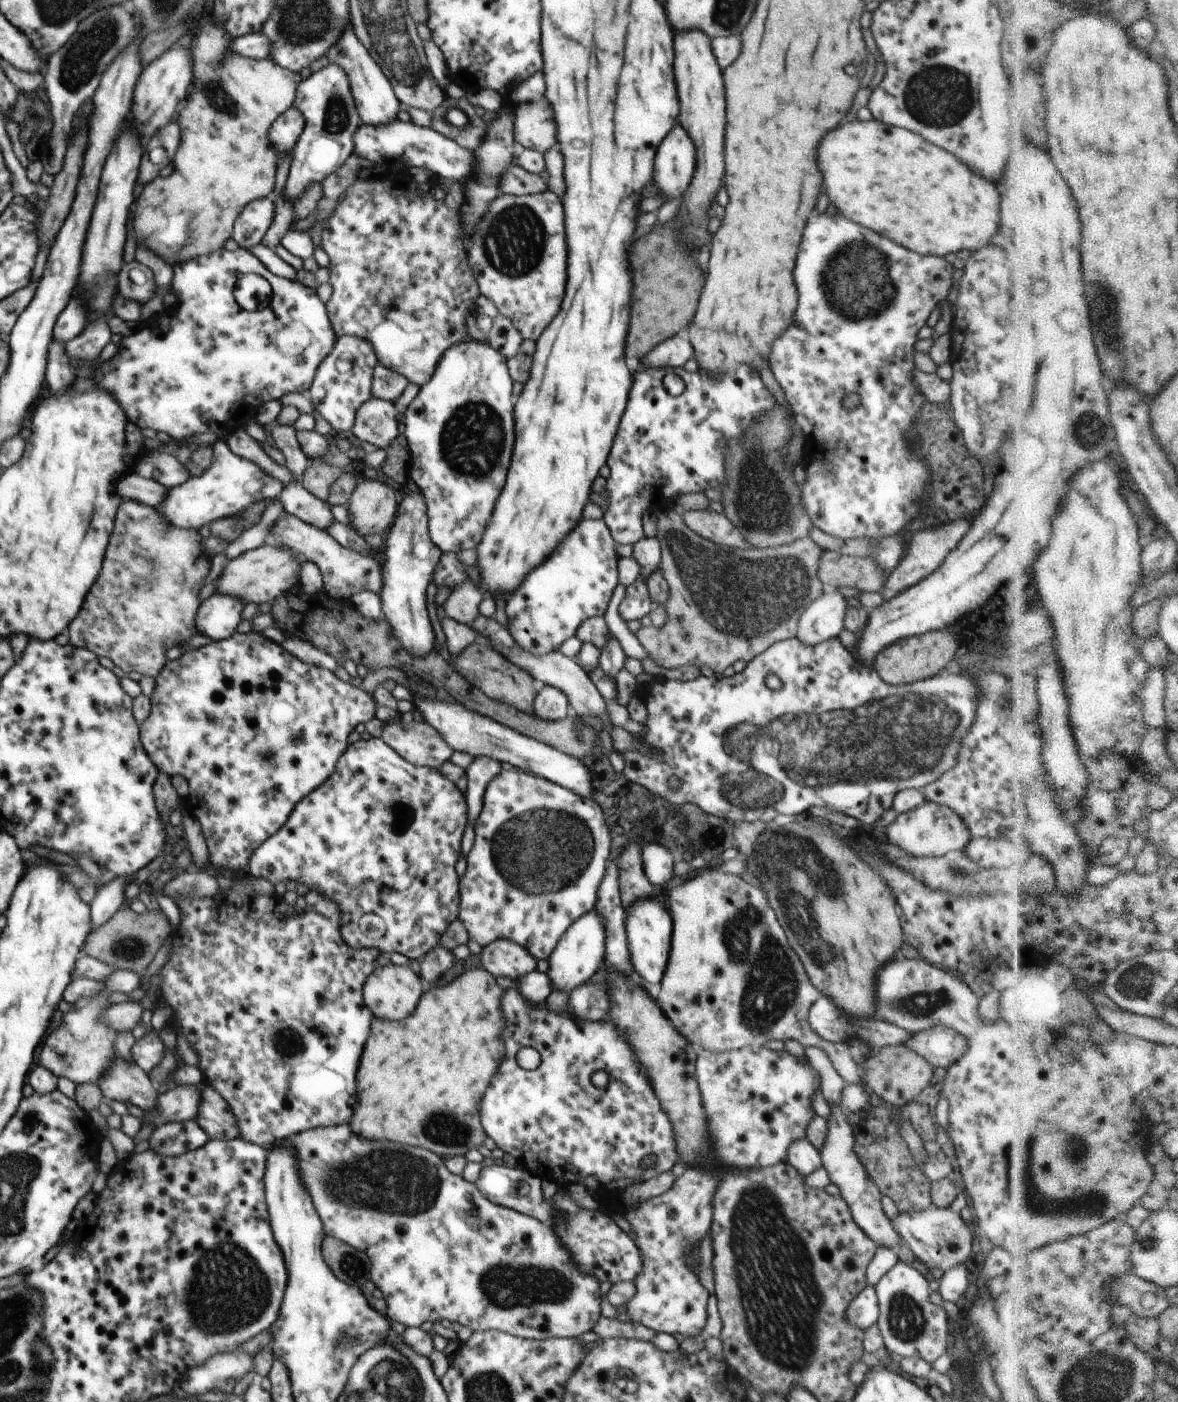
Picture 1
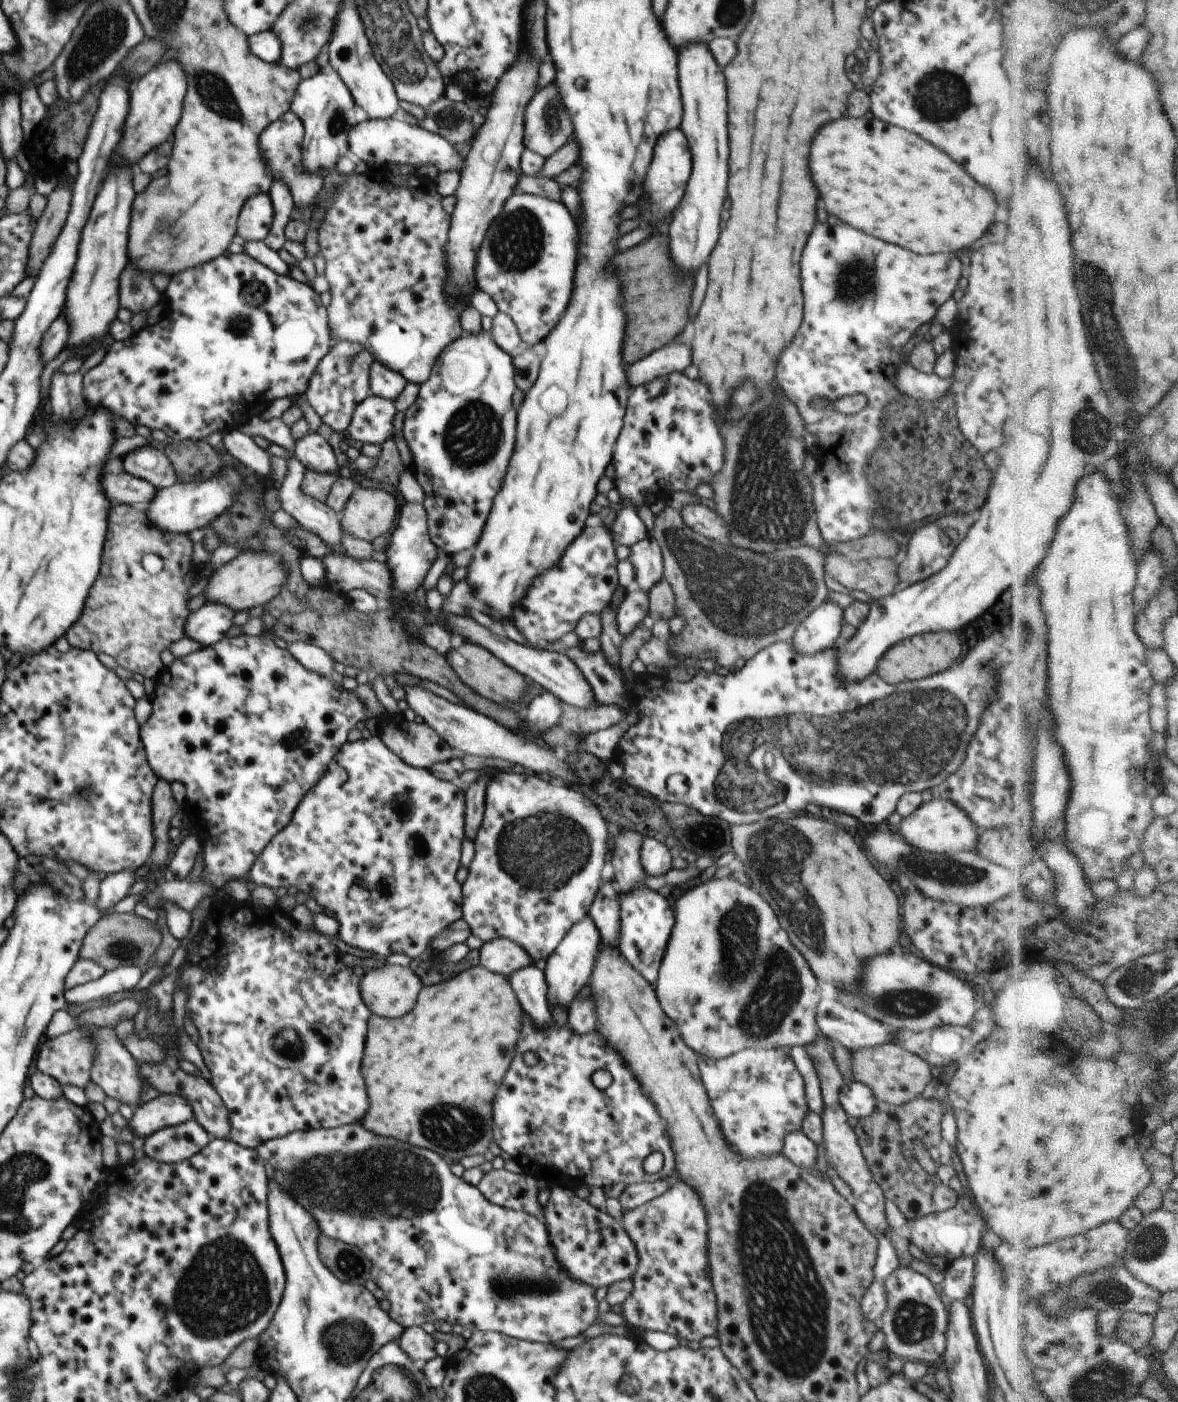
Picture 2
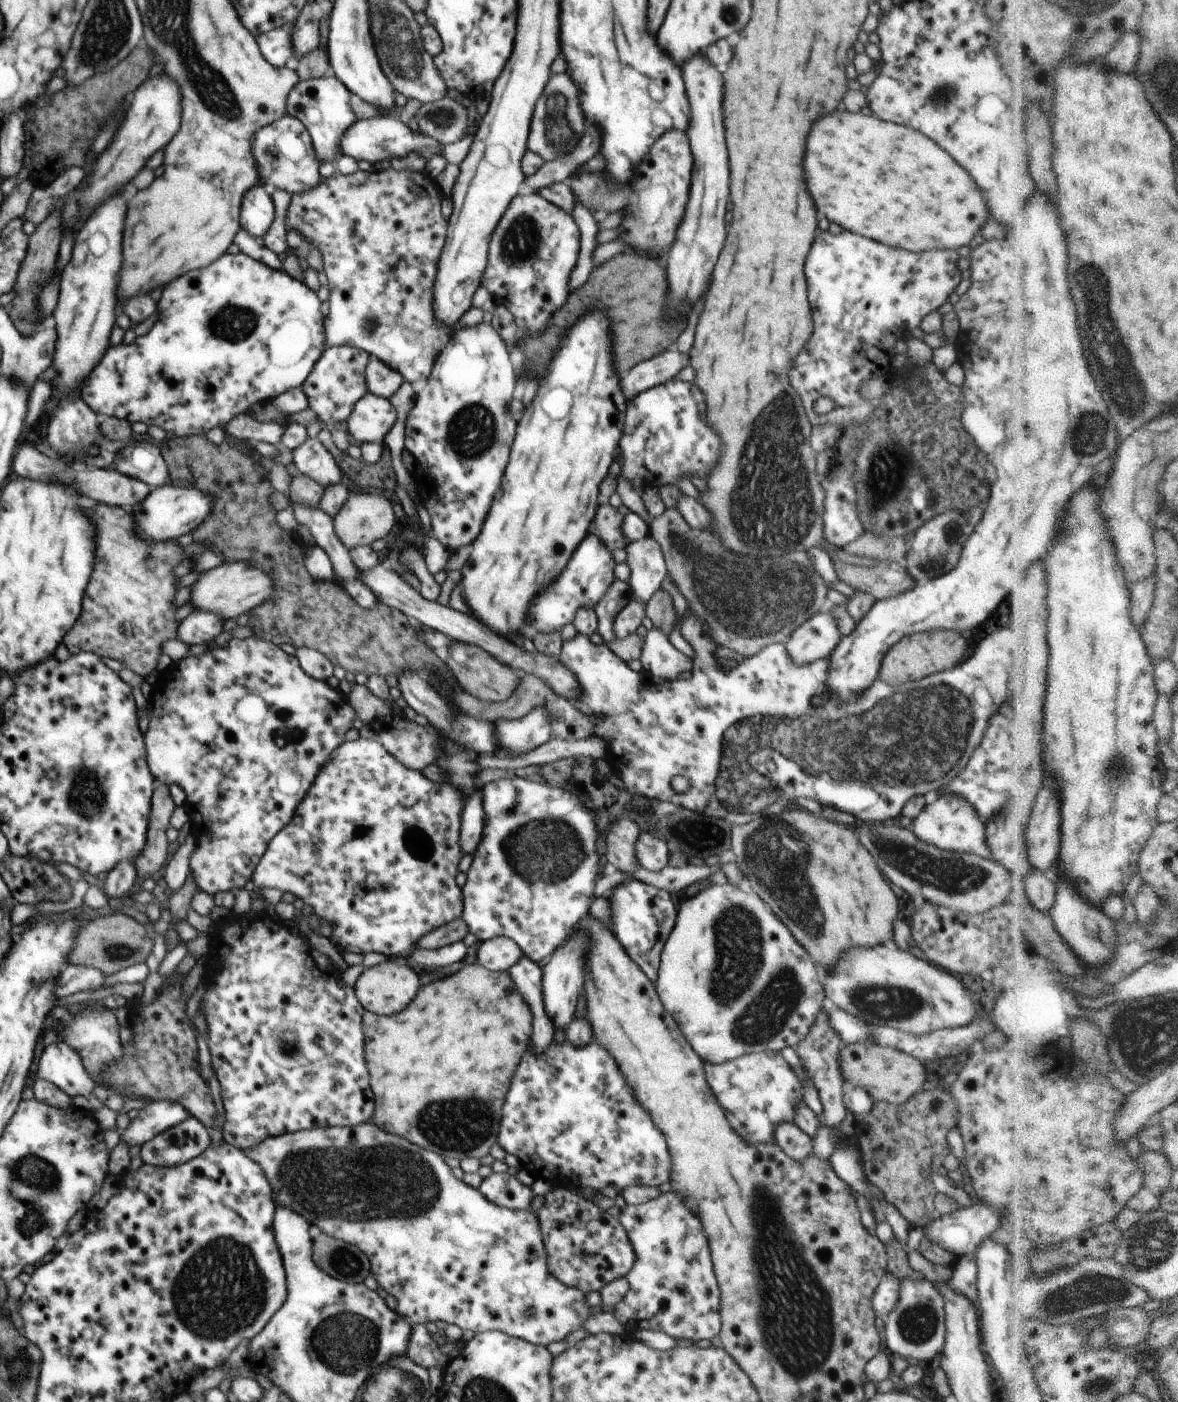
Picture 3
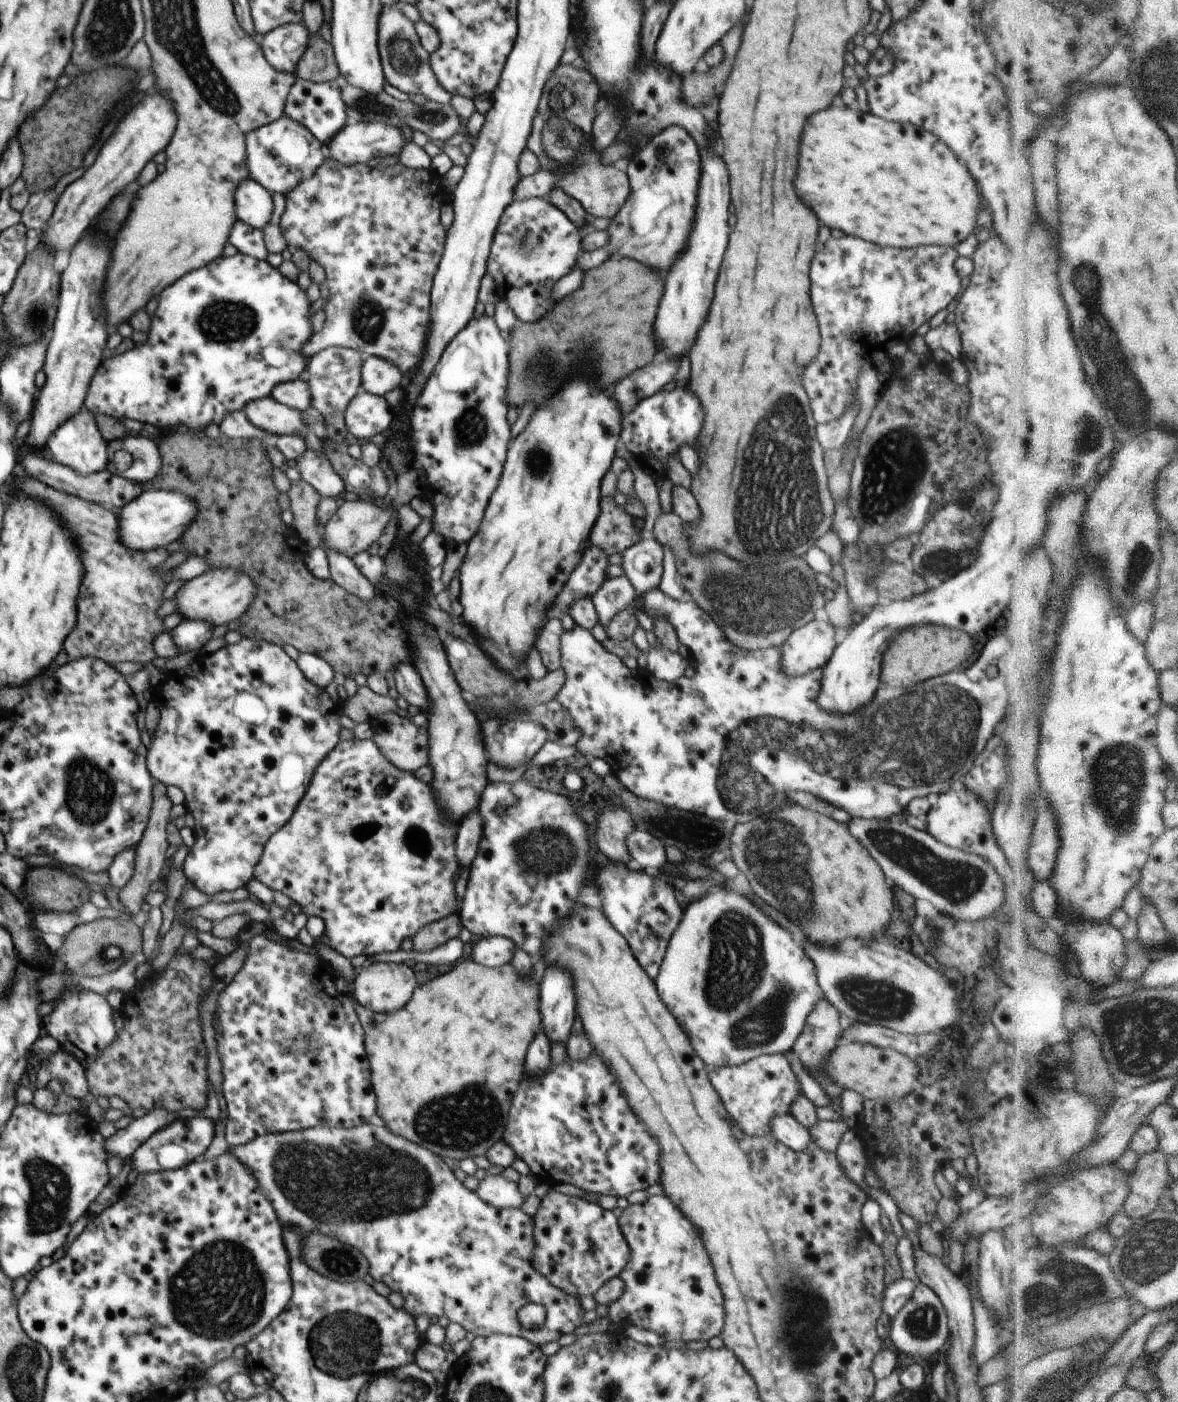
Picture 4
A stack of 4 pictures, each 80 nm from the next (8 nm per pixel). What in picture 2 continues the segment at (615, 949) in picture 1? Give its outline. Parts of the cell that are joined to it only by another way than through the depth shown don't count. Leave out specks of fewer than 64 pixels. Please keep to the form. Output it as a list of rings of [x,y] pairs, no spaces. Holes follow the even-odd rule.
[[[614,881],[600,887],[588,914],[599,928],[602,944],[616,948],[620,930],[619,893]]]

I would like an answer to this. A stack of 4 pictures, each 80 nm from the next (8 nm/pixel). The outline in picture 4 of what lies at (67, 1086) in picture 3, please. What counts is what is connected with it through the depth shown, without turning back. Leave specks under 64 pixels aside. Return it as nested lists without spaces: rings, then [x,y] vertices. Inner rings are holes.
[[[58,1051],[46,1064],[42,1064],[36,1080],[36,1088],[46,1088],[48,1082],[57,1078],[68,1095],[83,1100],[89,1092],[86,1067],[70,1053]]]

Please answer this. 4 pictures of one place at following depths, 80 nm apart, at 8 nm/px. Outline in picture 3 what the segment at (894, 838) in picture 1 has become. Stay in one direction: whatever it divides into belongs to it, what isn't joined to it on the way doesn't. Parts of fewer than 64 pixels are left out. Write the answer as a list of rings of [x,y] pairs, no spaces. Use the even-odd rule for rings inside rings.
[[[943,792],[933,804],[926,804],[922,812],[914,819],[912,830],[921,841],[942,850],[970,853],[992,859],[993,852],[987,843],[985,826],[986,823],[965,798],[954,793]]]

